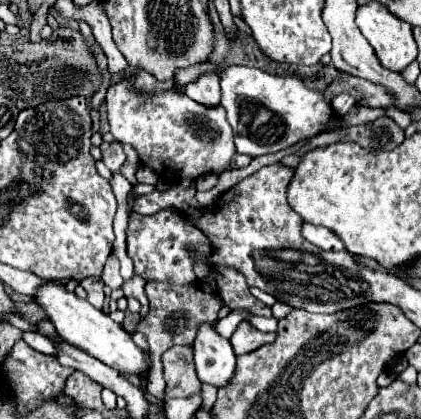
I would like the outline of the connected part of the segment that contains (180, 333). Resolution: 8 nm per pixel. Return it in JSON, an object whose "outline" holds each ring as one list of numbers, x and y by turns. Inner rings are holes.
{"outline":[[146,283,145,293,149,300,149,313,140,321,138,331,146,335,150,351,152,351,152,367,148,376,147,390,154,399,162,403,166,383,163,377,161,356,174,345,192,345,196,339,196,327,200,323,216,323,220,301,214,295,200,291,200,283,192,283,192,287,168,287,168,283]]}

